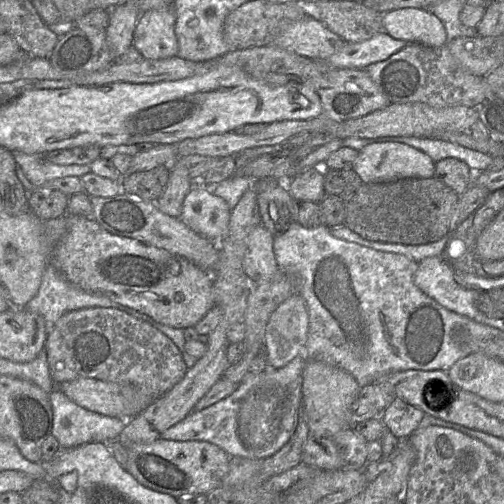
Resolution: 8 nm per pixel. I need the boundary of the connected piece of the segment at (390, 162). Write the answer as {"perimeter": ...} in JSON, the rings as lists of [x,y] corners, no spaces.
{"perimeter":[[[397,142],[373,143],[358,151],[354,171],[363,183],[432,178],[435,162],[424,152]]]}

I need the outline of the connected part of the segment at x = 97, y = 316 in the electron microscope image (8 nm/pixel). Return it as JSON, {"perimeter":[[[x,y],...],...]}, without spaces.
{"perimeter":[[[95,307],[70,311],[49,329],[44,350],[55,384],[79,378],[126,383],[157,399],[179,383],[189,369],[169,337],[118,309]]]}

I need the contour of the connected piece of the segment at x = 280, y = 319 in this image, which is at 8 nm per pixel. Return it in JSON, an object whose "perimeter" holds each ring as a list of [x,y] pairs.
{"perimeter":[[[295,293],[275,309],[267,323],[264,352],[268,366],[280,368],[297,357],[307,343],[308,331],[305,301]]]}

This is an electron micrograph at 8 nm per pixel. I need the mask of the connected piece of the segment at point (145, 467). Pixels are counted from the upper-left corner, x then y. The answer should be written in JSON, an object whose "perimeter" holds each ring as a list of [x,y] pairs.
{"perimeter":[[[160,438],[149,444],[126,448],[126,470],[143,486],[175,498],[183,495],[208,495],[219,487],[229,472],[231,457],[223,449],[206,441],[173,441]]]}

